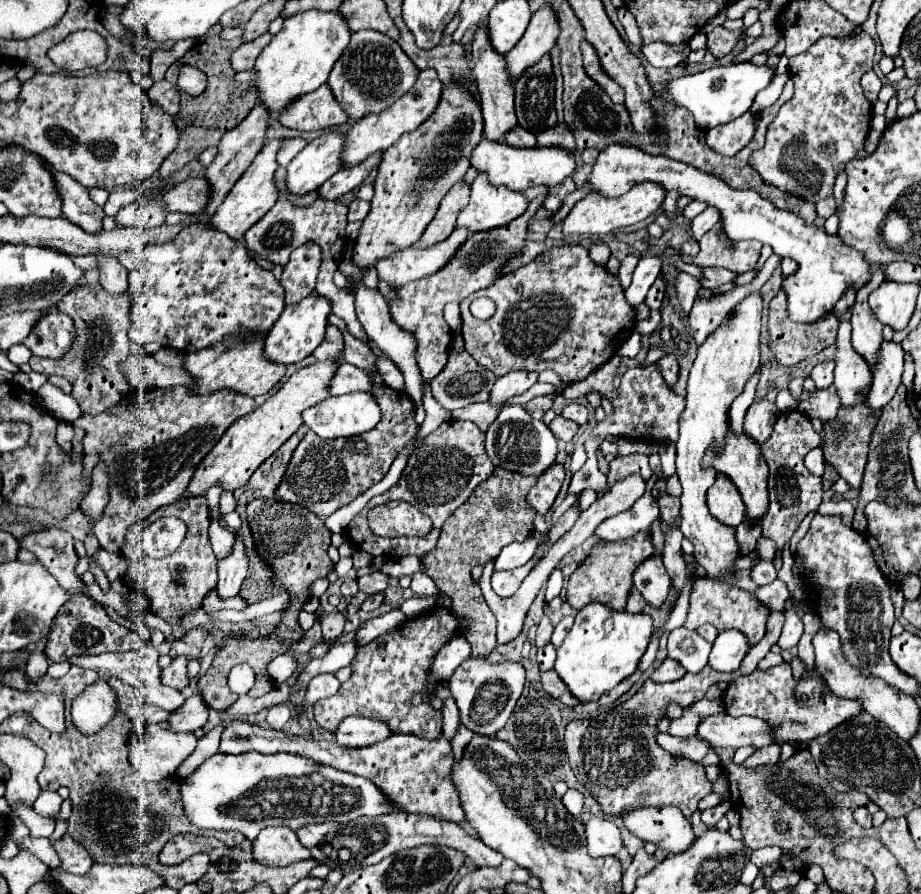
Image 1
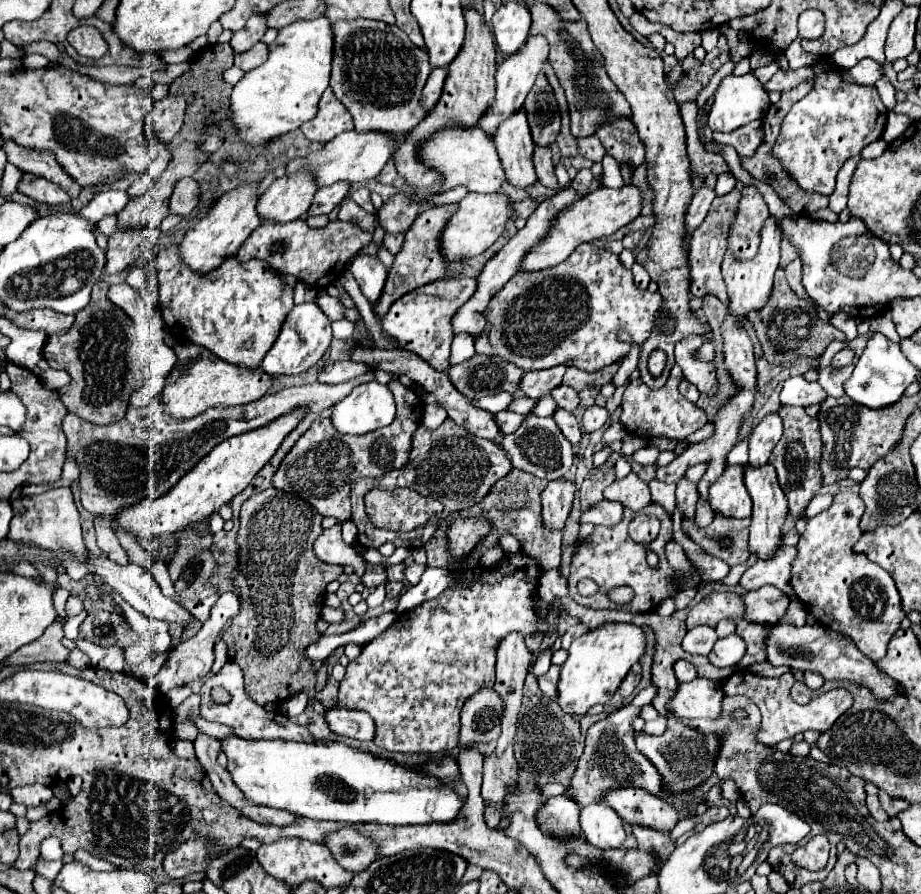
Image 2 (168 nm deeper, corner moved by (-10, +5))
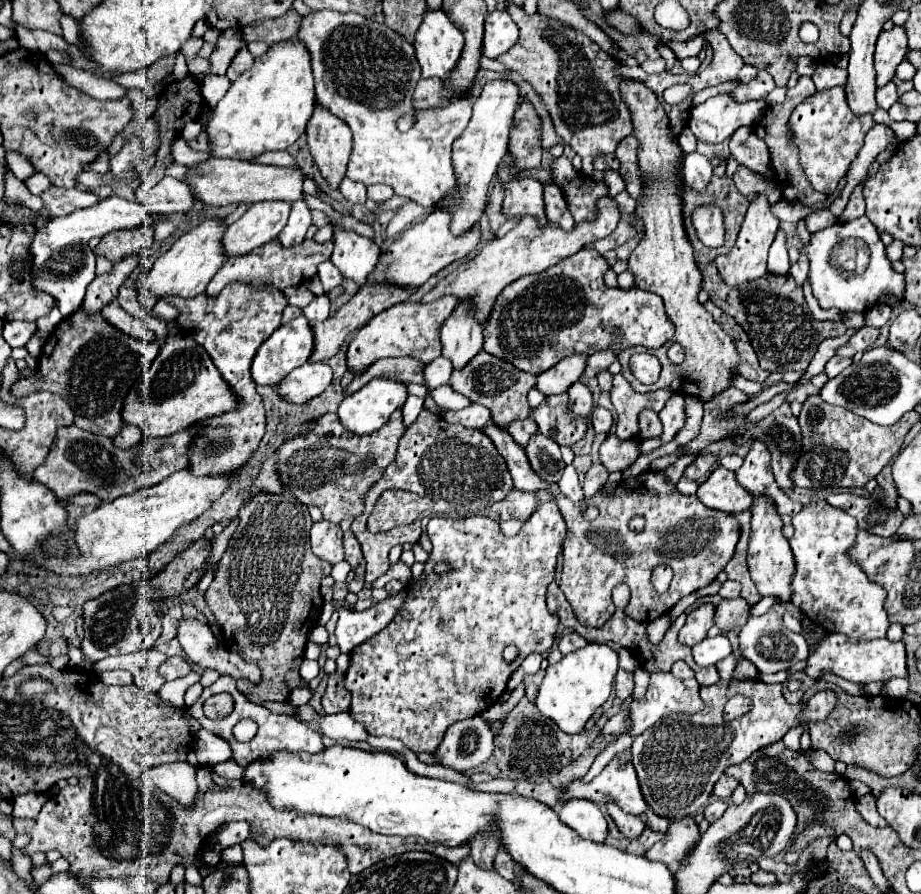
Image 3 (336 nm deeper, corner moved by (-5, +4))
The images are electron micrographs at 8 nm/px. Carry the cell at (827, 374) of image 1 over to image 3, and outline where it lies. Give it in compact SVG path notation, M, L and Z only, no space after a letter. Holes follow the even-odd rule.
M865 325L865 327L861 327L861 329L849 339L847 345L843 345L843 347L839 349L837 355L841 355L841 357L853 357L857 351L869 349L869 347L877 341L877 337L879 337L879 329Z

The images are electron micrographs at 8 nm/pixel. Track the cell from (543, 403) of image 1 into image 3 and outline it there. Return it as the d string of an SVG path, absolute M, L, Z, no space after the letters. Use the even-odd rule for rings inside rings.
M575 383L571 389L569 389L569 395L571 395L571 407L575 411L575 415L583 415L587 417L593 409L593 393L587 385L583 383Z

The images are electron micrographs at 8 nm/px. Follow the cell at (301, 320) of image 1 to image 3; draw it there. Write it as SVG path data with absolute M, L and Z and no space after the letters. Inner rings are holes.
M299 315L291 323L279 327L271 337L267 337L261 343L261 347L255 353L253 363L251 363L251 377L253 377L255 385L277 385L293 369L307 363L309 357L311 357L311 351L313 351L311 327L309 327L309 321L305 319L305 315Z

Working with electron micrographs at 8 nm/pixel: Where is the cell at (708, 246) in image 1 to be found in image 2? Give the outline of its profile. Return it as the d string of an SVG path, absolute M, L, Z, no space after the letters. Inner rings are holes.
M746 186L742 190L742 198L738 202L738 210L726 240L728 250L736 260L752 260L758 254L760 230L768 216L768 206L758 190L754 186Z

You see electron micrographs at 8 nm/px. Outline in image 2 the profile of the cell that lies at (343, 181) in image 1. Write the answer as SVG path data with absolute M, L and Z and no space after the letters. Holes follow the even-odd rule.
M336 182L332 186L320 188L316 192L308 212L310 214L330 214L348 196L350 188L352 188L352 184L348 184L348 182Z

